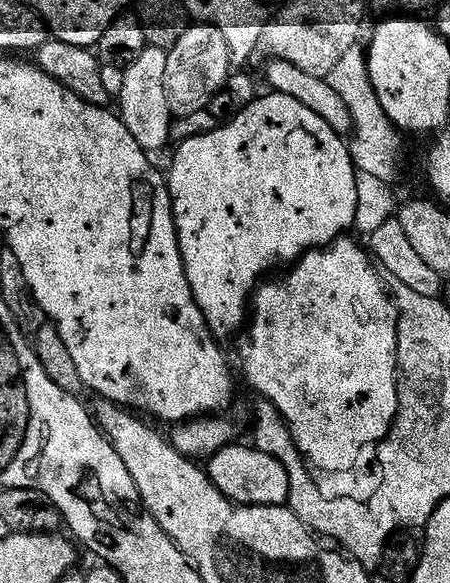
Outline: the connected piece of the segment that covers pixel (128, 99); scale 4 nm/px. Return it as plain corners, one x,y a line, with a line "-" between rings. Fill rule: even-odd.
148,45
131,63
125,64
124,87
116,96
116,111
122,124
148,153
155,153
165,143
171,142
172,112
168,105
168,93
164,93
164,69
168,69
166,53
167,48

